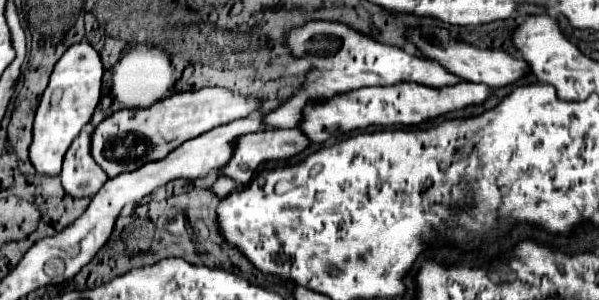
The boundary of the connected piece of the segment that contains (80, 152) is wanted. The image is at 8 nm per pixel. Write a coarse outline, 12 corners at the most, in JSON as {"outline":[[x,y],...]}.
{"outline":[[86,126],[64,156],[62,186],[94,196],[108,180],[90,154]]}

